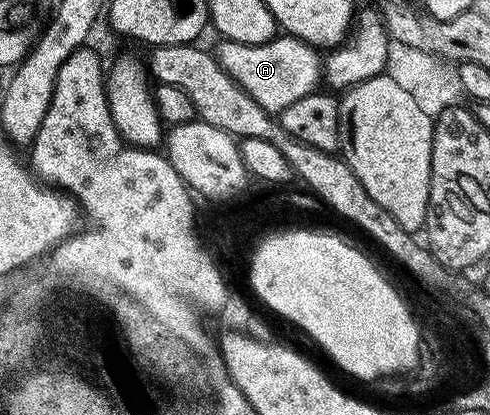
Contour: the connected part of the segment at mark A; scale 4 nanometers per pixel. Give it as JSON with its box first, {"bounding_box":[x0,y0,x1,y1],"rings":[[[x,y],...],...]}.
{"bounding_box":[216,34,324,114],"rings":[[[278,34],[263,44],[241,44],[228,39],[223,39],[221,43],[216,49],[218,64],[239,87],[271,114],[280,114],[292,106],[292,102],[315,91],[323,79],[324,60],[319,49],[297,40],[295,36]]]}

